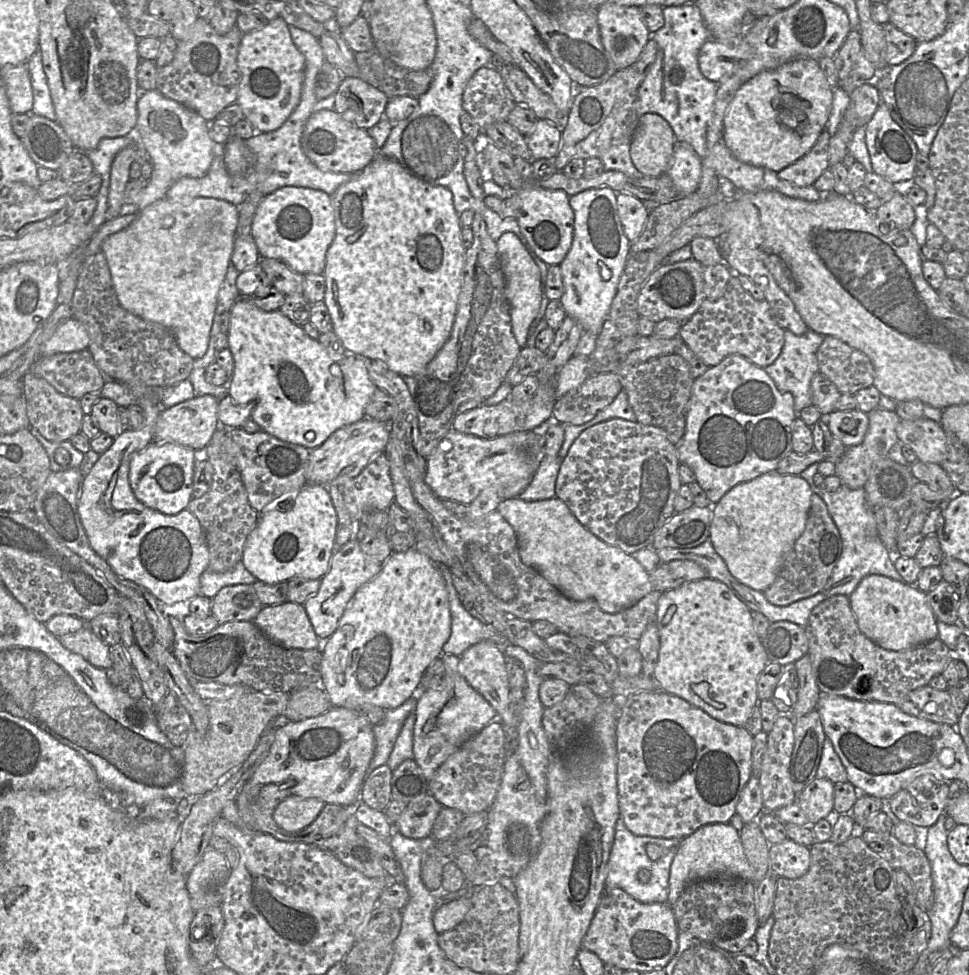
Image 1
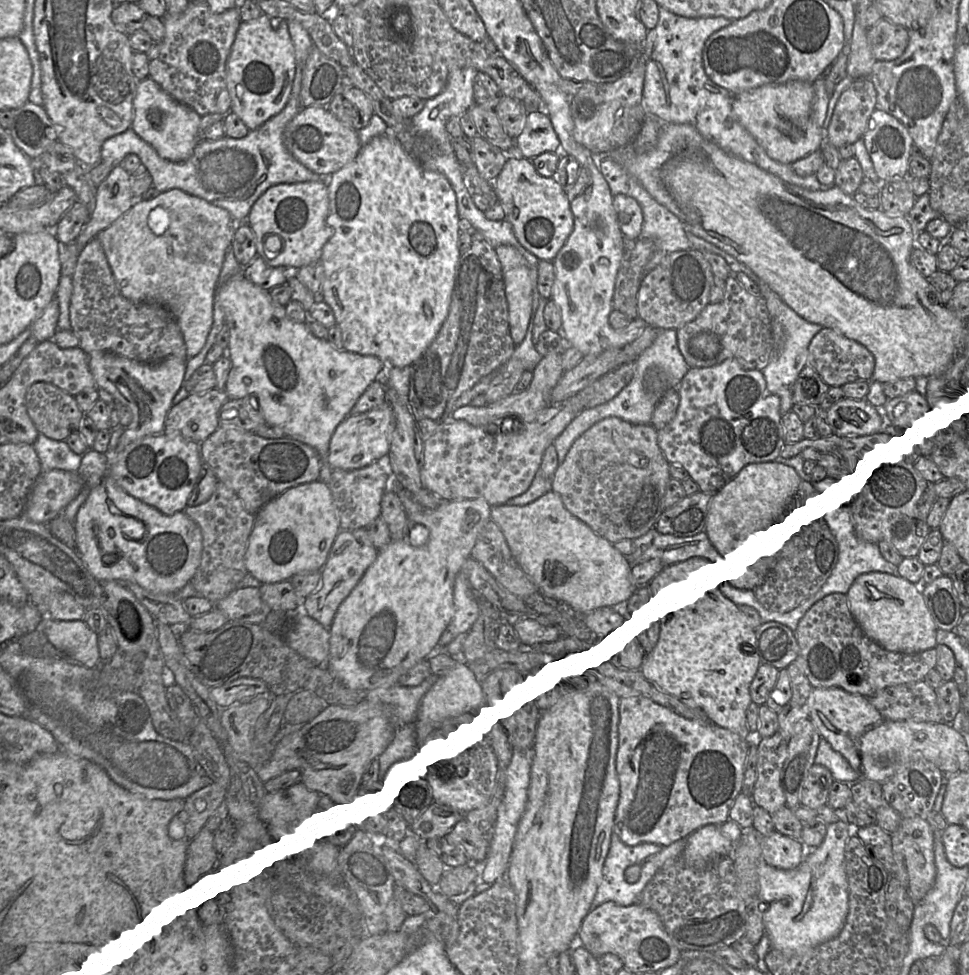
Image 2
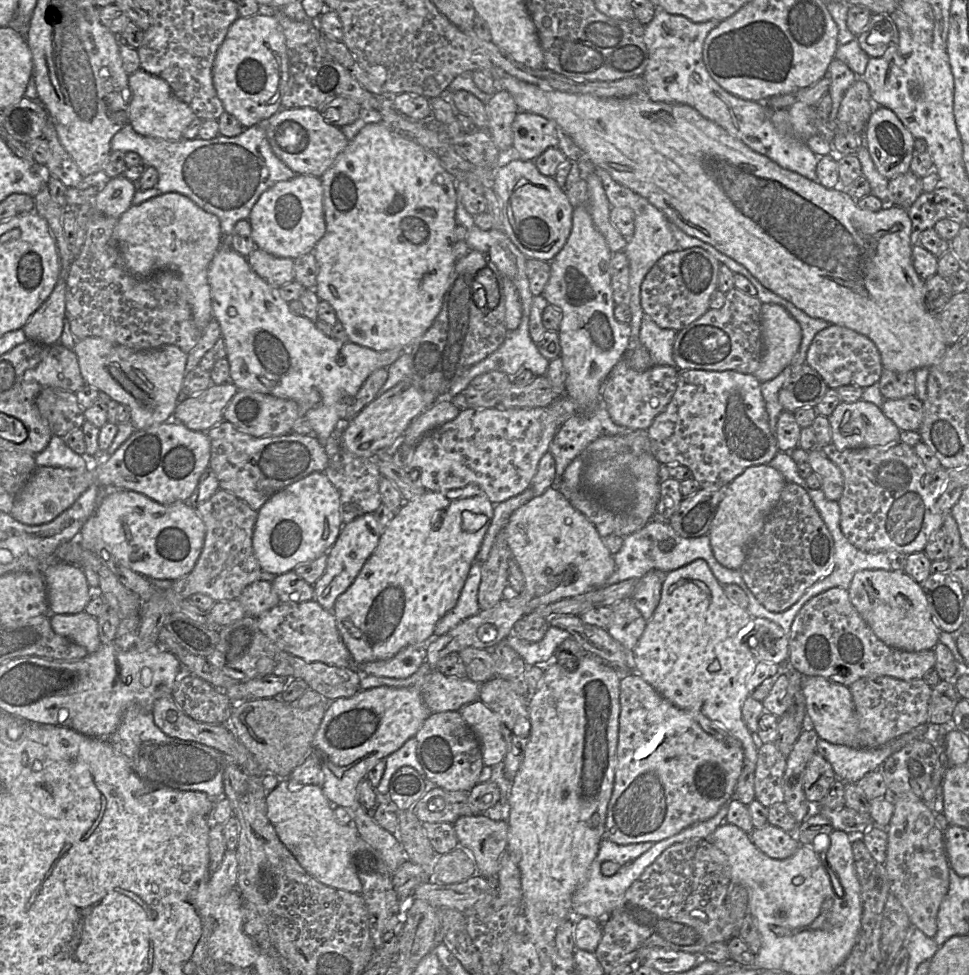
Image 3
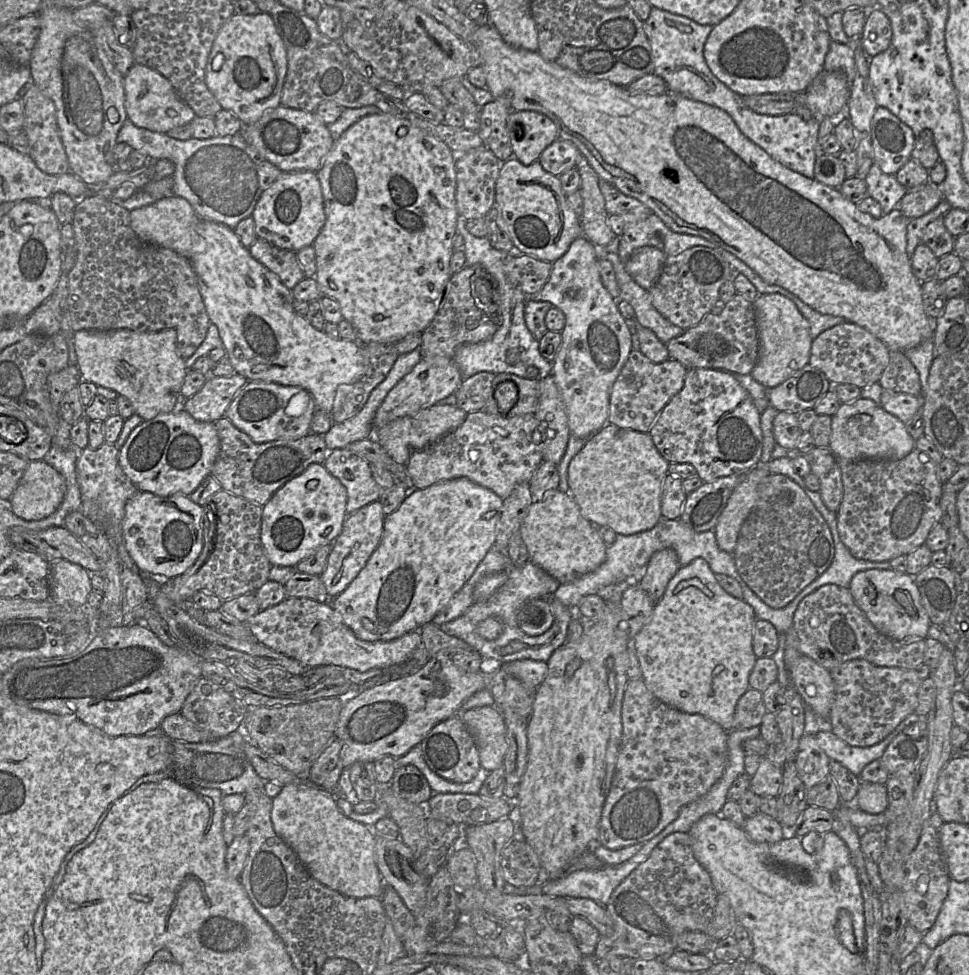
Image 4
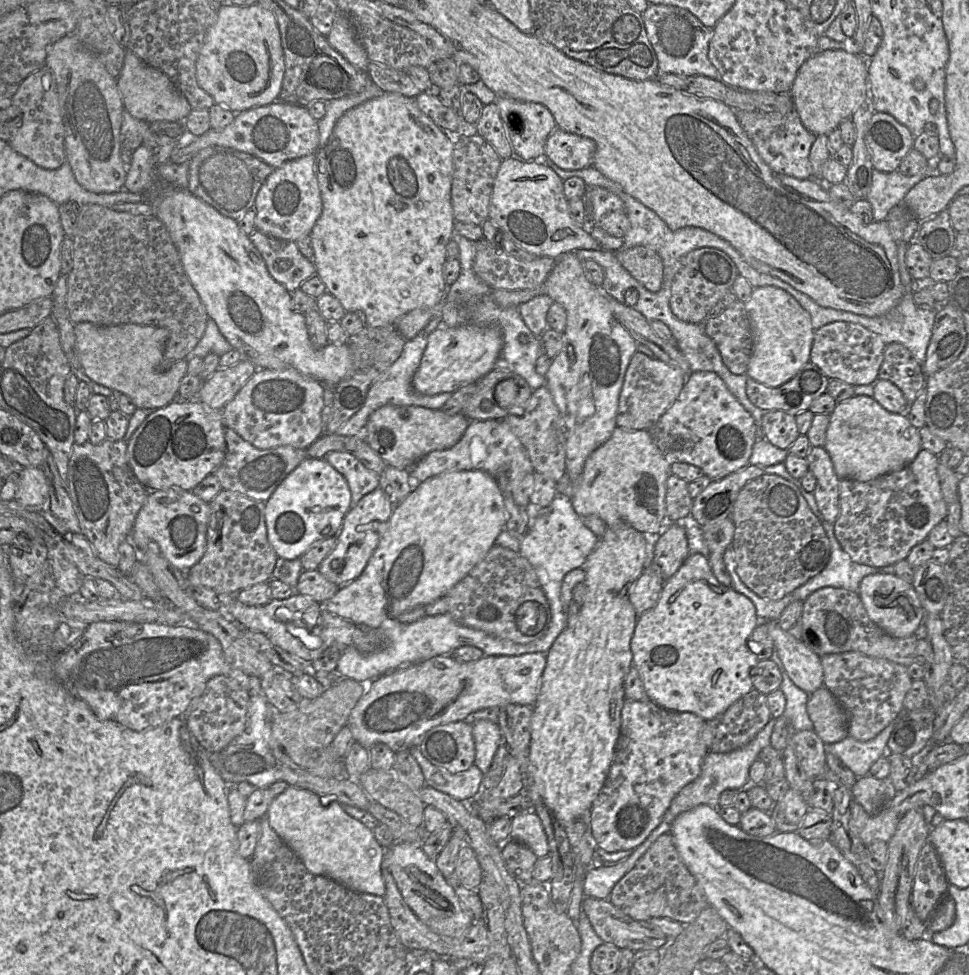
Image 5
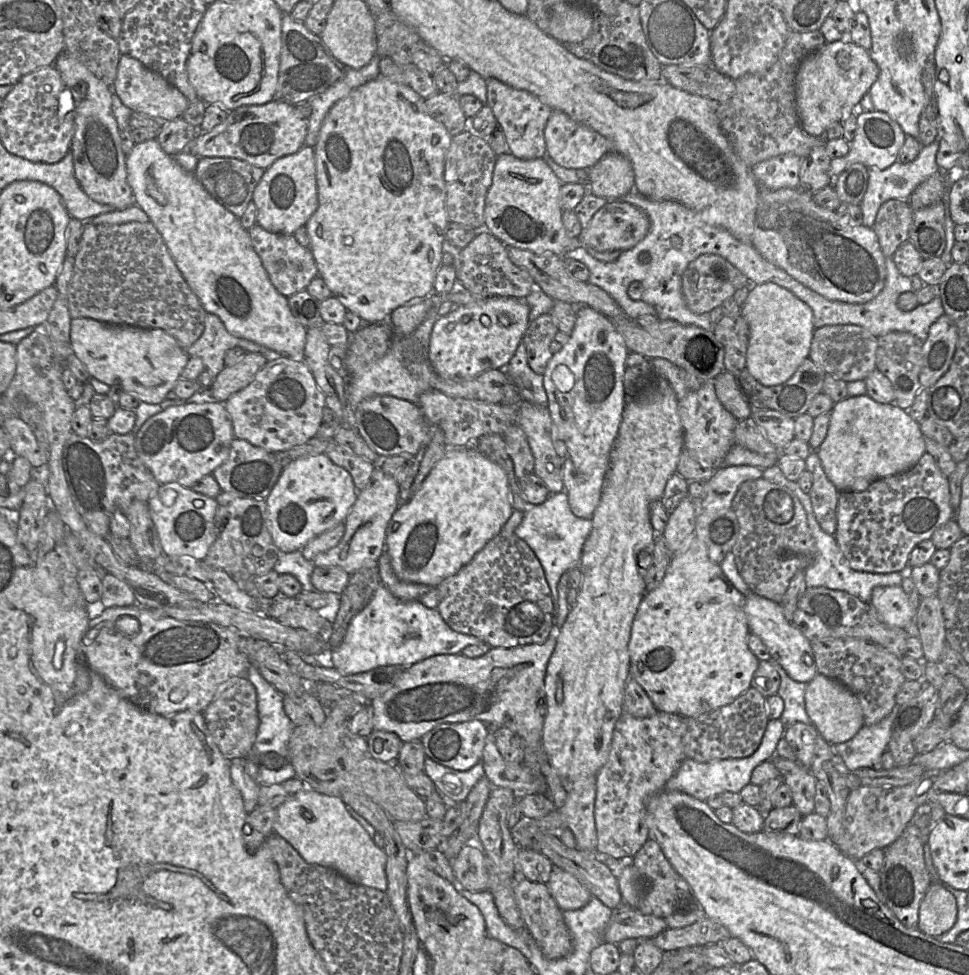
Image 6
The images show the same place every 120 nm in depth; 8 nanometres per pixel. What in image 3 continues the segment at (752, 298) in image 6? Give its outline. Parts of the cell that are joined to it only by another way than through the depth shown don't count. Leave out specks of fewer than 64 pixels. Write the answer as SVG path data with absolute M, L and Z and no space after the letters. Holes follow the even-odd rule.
M762 304L760 324L763 356L753 375L763 383L775 379L791 365L800 347L802 330L789 312L778 304Z

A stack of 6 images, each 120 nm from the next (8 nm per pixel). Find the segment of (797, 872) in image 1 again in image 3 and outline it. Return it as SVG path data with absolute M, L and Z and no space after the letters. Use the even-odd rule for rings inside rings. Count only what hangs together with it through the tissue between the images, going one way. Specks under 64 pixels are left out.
M769 823L763 827L754 828L749 835L753 844L761 852L774 859L791 857L800 845L792 833Z

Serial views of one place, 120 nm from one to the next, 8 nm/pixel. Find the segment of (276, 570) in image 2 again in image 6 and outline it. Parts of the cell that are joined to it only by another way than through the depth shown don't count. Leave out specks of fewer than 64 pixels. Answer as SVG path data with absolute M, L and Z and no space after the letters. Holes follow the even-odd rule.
M325 453L300 457L285 466L266 498L268 529L276 547L284 552L301 551L317 535L343 522L354 505L358 491L350 473L334 464Z

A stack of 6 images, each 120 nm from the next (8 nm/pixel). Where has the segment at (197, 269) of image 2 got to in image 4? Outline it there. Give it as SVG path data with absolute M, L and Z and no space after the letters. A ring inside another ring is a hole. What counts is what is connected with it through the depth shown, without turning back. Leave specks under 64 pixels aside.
M171 195L154 203L129 211L130 227L142 241L171 249L179 255L191 259L193 254L206 248L204 238L197 233L200 218L189 202L183 197Z

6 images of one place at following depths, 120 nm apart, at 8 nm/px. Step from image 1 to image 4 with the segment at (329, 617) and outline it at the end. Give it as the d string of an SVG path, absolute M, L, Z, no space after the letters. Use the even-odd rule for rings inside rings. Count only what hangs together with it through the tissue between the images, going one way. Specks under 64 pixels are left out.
M379 500L346 516L340 535L332 543L326 567L319 576L330 599L343 592L364 568L382 539L385 517Z

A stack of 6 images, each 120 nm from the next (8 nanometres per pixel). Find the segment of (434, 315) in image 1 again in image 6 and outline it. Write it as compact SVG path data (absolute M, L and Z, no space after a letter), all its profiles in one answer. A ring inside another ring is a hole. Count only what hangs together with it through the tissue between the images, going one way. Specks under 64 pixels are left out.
M382 75L353 89L345 98L337 101L325 116L314 148L318 208L306 222L310 238L310 251L320 276L343 306L363 321L374 323L384 320L399 306L424 297L434 290L434 281L442 263L442 244L450 223L445 198L445 158L452 137L446 127L427 111L425 99L409 86L396 83Z

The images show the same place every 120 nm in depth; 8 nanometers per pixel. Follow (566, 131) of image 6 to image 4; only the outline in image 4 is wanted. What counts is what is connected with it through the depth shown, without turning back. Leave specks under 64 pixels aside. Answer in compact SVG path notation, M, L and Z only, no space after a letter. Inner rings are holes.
M558 138L543 150L537 161L545 171L559 176L573 167L577 168L582 157L571 141Z

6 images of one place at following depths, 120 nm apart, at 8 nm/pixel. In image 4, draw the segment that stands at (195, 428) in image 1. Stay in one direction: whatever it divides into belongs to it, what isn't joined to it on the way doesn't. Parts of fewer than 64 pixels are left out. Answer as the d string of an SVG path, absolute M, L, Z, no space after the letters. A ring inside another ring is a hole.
M236 372L231 376L209 375L201 389L184 401L182 409L197 421L214 423L225 415L233 398L247 382L246 377Z

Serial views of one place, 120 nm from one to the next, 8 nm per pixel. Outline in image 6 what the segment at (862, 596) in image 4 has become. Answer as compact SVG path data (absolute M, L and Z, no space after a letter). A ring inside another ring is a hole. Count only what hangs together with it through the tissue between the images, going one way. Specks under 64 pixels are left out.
M900 586L875 587L870 604L879 618L888 626L904 628L910 622L916 622L916 612L906 593Z

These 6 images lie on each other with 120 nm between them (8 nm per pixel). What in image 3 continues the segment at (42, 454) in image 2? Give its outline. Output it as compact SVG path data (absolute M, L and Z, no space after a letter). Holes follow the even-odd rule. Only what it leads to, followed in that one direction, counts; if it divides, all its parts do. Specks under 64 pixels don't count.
M52 435L46 448L35 455L37 467L55 467L86 470L86 462L81 455L70 449L65 439Z

